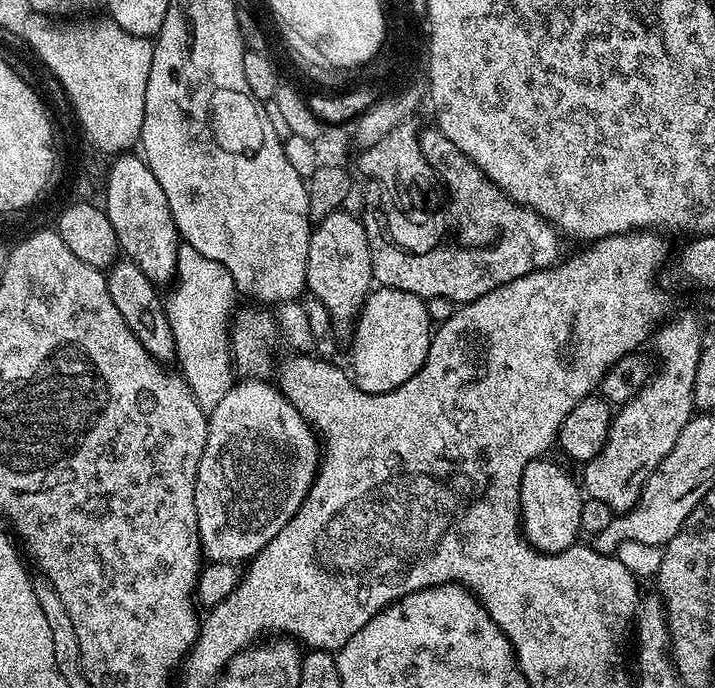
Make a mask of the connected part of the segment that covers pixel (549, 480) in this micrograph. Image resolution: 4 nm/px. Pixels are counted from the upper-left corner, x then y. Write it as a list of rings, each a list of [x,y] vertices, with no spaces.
[[[549,458],[531,460],[520,483],[520,523],[528,543],[539,552],[561,552],[577,543],[581,535],[582,488]]]

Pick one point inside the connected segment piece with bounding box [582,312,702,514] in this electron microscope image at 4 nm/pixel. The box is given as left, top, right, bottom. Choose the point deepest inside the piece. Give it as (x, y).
(644, 431)

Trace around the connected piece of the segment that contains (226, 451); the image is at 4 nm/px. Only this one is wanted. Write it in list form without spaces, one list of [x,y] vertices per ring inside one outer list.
[[[244,378],[233,383],[232,388],[226,394],[226,398],[222,398],[222,402],[218,402],[218,406],[214,406],[214,410],[208,416],[208,437],[200,465],[196,471],[194,506],[198,514],[198,534],[200,535],[203,555],[209,561],[217,564],[241,562],[240,560],[244,560],[243,562],[251,561],[252,557],[258,555],[270,542],[270,538],[274,538],[274,534],[278,534],[278,530],[282,530],[282,526],[286,526],[286,522],[290,522],[290,518],[294,518],[298,506],[302,506],[302,502],[314,482],[316,472],[320,469],[321,455],[322,444],[312,425],[306,422],[306,418],[302,418],[300,411],[284,397],[284,393],[275,383],[255,378]]]

